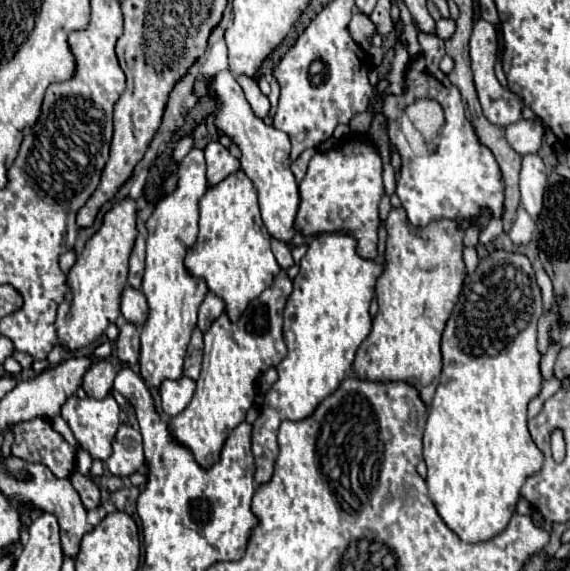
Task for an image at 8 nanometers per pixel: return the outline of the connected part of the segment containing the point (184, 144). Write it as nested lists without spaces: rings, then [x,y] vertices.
[[[191,136],[181,138],[181,140],[179,140],[179,144],[177,144],[177,146],[175,146],[175,150],[173,150],[173,162],[181,162],[181,160],[183,160],[183,156],[185,156],[191,148],[193,148],[193,138],[191,138]]]

